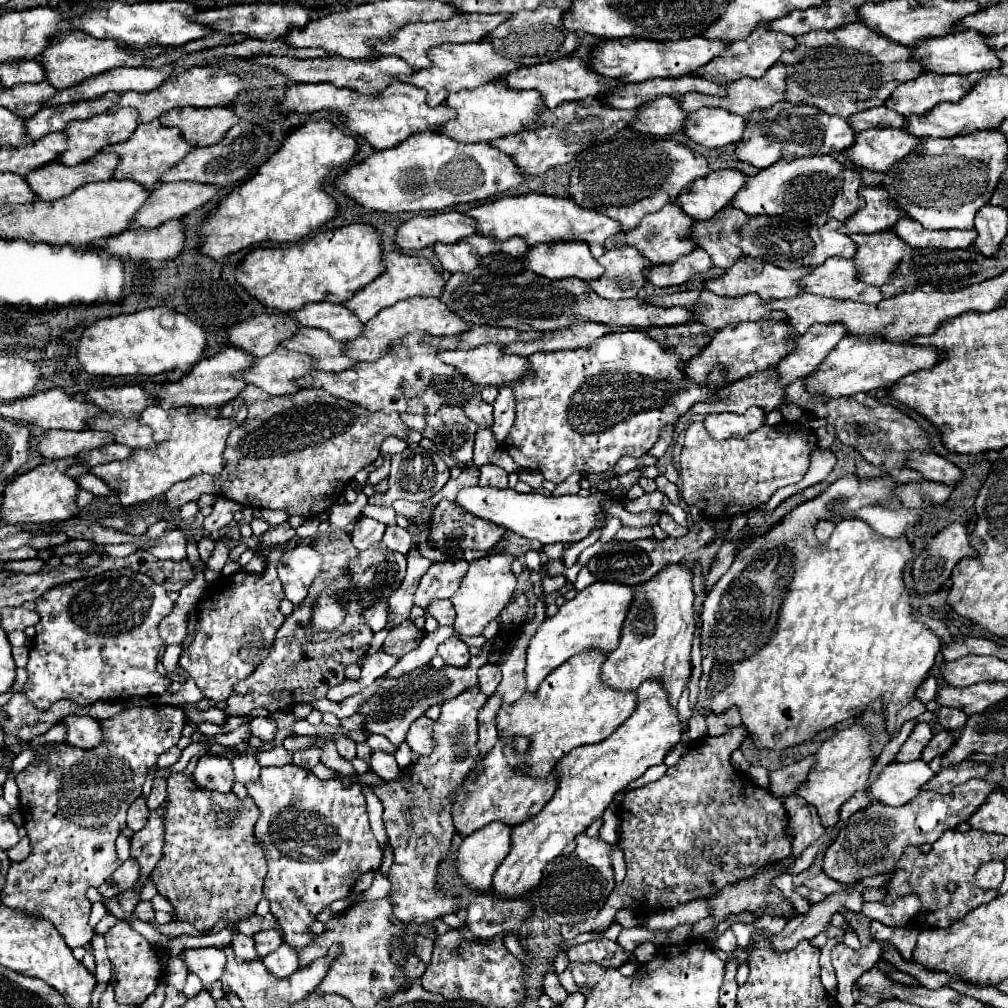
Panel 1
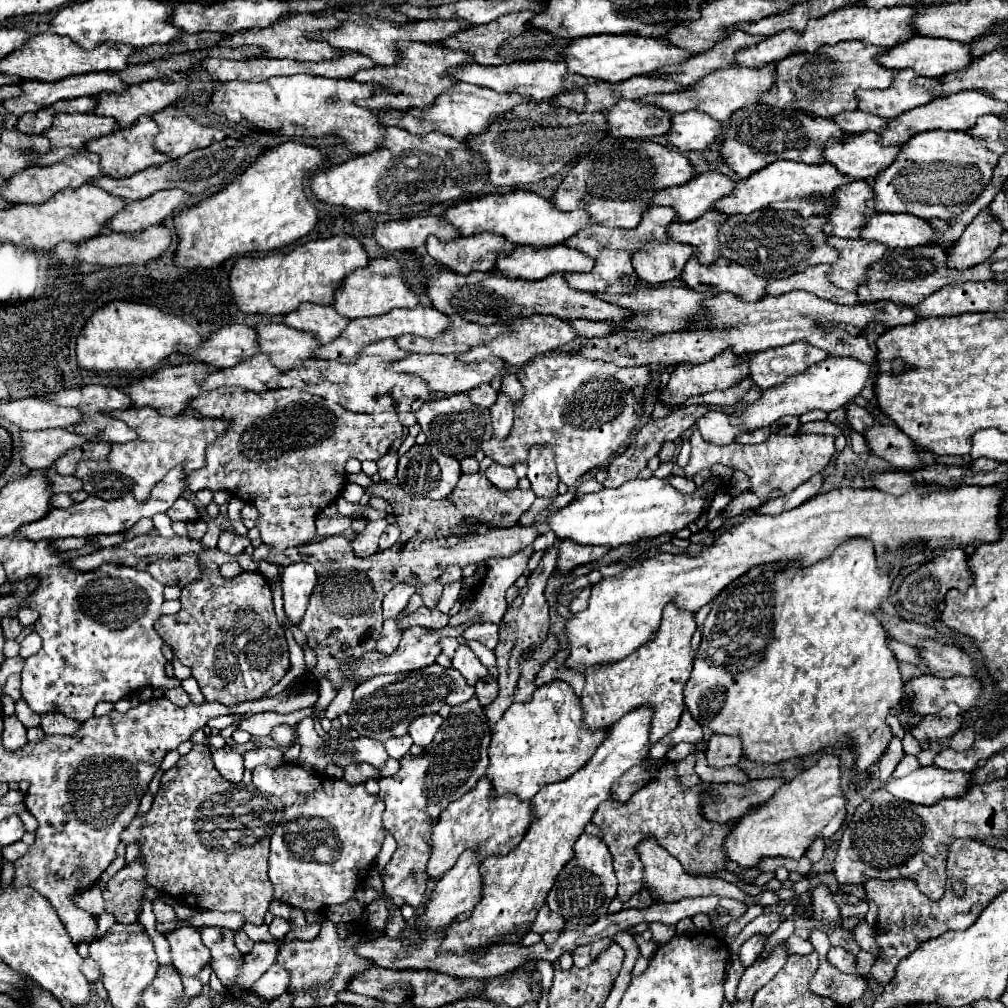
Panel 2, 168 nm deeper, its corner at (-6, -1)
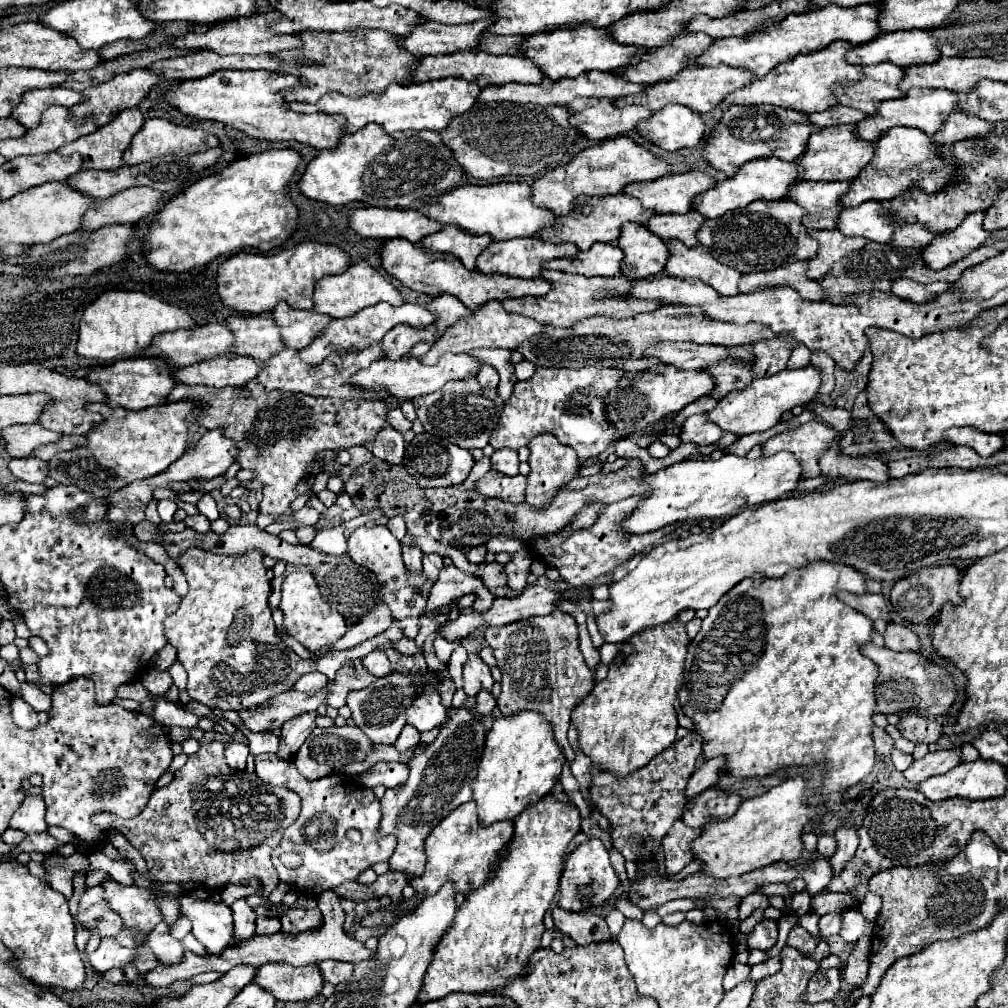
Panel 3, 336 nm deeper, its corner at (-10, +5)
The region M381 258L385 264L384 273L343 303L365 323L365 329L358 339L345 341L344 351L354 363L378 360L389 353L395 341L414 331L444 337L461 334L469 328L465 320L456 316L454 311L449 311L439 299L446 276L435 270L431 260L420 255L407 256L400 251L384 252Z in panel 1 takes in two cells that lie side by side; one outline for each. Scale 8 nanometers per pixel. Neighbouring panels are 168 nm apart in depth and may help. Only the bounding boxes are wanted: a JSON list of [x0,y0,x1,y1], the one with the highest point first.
[[343,251,446,323],[344,297,468,363]]

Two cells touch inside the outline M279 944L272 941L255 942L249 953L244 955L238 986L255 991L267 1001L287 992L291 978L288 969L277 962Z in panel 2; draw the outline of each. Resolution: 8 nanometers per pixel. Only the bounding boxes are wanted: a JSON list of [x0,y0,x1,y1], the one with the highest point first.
[[238,941,279,989],[250,962,291,1001]]

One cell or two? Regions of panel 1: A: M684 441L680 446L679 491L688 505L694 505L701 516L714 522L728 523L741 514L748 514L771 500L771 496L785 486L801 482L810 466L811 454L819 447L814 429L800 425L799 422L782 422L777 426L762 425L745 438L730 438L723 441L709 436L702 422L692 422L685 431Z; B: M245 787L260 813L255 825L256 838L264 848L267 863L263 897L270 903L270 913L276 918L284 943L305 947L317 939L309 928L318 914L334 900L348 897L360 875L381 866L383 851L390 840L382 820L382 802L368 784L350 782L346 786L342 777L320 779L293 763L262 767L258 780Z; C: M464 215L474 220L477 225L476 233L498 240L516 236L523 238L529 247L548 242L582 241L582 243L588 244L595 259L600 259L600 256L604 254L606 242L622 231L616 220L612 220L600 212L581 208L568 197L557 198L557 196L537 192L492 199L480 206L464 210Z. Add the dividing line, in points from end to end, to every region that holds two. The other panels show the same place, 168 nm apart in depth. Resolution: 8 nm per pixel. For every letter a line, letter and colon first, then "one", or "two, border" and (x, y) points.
A: one
B: two, border (362, 784), (360, 787), (365, 799), (369, 829), (383, 850)
C: one

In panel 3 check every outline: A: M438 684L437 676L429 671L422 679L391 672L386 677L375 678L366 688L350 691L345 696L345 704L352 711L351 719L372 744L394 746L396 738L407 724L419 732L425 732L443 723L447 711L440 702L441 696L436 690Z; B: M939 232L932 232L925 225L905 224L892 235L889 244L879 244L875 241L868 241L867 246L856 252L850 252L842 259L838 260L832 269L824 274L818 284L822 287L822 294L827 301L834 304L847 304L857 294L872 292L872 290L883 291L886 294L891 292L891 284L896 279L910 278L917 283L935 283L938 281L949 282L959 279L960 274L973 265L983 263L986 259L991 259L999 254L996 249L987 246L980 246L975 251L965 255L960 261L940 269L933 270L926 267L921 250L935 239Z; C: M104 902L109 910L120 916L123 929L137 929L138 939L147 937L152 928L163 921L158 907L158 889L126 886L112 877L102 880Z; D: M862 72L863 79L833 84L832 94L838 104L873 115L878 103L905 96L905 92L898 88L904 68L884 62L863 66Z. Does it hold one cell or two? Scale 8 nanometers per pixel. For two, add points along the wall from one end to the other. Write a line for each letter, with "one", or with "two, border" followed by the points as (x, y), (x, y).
A: two, border (435, 688), (425, 684), (417, 692), (403, 711), (407, 723)
B: two, border (889, 244), (903, 247), (912, 246), (921, 249)
C: one
D: one

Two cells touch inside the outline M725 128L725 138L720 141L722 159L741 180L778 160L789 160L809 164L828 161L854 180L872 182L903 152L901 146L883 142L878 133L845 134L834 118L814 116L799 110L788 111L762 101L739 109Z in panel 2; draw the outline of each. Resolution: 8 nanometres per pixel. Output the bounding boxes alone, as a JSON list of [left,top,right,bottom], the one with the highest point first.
[[721,102,845,180],[825,132,903,182]]

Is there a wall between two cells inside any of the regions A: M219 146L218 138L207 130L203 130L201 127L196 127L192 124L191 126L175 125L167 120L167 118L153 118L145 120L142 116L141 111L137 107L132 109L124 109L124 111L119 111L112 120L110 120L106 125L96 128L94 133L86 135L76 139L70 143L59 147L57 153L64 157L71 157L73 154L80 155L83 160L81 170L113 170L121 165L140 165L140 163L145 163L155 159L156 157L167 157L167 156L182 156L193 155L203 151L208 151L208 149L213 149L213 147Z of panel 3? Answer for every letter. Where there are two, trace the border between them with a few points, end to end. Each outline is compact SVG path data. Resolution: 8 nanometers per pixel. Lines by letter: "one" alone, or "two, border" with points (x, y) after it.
A: two, border (145, 120), (131, 137), (121, 156), (124, 164)

